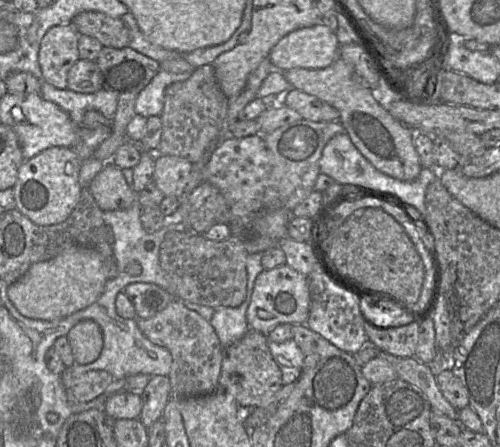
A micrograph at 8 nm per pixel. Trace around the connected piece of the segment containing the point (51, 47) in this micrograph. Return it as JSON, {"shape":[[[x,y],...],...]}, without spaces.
{"shape":[[[72,24],[50,28],[41,40],[38,60],[43,79],[58,89],[67,88],[71,67],[80,60],[80,34]]]}

